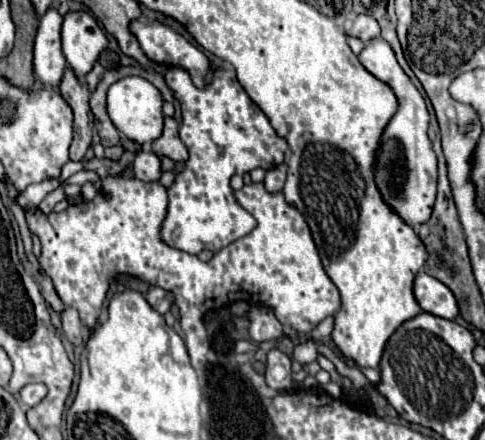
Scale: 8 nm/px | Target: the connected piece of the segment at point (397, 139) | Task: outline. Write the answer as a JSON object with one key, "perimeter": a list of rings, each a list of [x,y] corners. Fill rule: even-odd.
{"perimeter":[[[384,38],[370,40],[358,54],[358,60],[370,74],[386,82],[398,98],[398,112],[392,116],[386,132],[382,134],[382,148],[376,164],[378,190],[382,192],[386,204],[390,204],[390,208],[394,208],[394,212],[398,212],[402,220],[406,220],[410,226],[420,226],[430,218],[436,198],[436,156],[426,132],[430,122],[426,102],[396,62],[394,50]]]}

